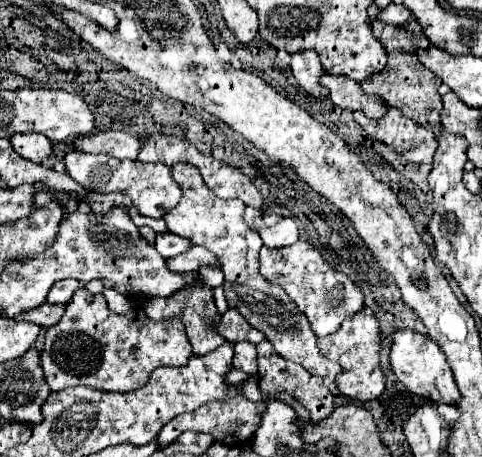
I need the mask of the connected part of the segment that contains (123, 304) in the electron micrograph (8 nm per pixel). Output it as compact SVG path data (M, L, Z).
M105 289L105 291L103 291L103 295L105 295L105 299L107 299L107 305L109 305L109 309L111 309L113 313L119 313L119 315L123 315L123 313L131 311L131 301L129 301L125 295L121 295L119 291Z

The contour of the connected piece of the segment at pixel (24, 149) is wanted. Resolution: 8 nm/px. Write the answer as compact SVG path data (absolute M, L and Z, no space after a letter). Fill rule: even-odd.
M13 135L11 145L15 153L19 153L23 159L29 159L33 163L43 163L51 153L53 153L53 141L47 139L45 135Z

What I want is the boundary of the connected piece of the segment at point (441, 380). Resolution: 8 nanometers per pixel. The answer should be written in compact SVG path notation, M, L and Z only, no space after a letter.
M411 329L397 331L393 333L393 347L389 357L391 357L391 367L395 377L417 397L433 403L447 403L447 405L455 405L459 401L461 393L455 385L453 371L447 363L447 357L429 337Z

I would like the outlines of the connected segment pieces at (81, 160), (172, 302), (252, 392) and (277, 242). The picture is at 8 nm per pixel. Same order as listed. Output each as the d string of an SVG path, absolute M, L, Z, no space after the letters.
M69 151L65 155L65 169L73 181L77 181L87 191L97 193L111 193L111 191L125 191L133 197L133 203L145 217L161 219L167 211L171 211L181 199L181 187L171 177L171 167L163 163L141 163L141 161L119 161L109 155L89 155L83 151Z
M193 285L193 287L179 289L175 295L169 295L169 297L149 299L145 305L145 313L155 321L167 319L171 315L183 315L183 323L185 323L187 337L193 347L193 355L207 355L225 343L225 339L221 335L217 335L217 331L213 331L213 327L211 327L211 319L215 319L217 307L213 301L213 289L207 285Z
M253 377L243 385L243 393L245 393L245 397L247 397L247 399L251 399L251 401L255 401L255 403L261 403L259 385L257 385L257 381L255 381Z
M285 217L281 223L271 227L261 227L255 229L259 233L259 237L263 239L263 245L271 249L279 249L281 247L293 245L299 239L299 229L295 219Z

